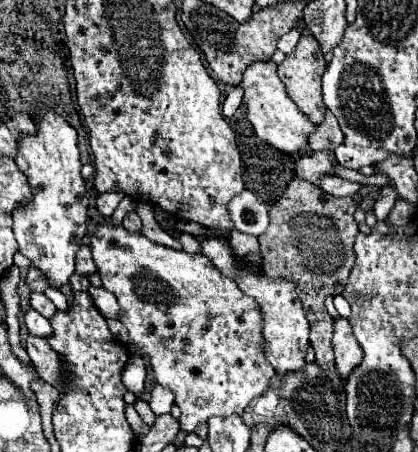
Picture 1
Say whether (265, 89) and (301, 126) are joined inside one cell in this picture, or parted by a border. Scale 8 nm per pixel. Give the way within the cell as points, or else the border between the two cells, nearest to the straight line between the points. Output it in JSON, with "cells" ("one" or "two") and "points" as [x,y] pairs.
{"cells":"one","points":[[281,110]]}

